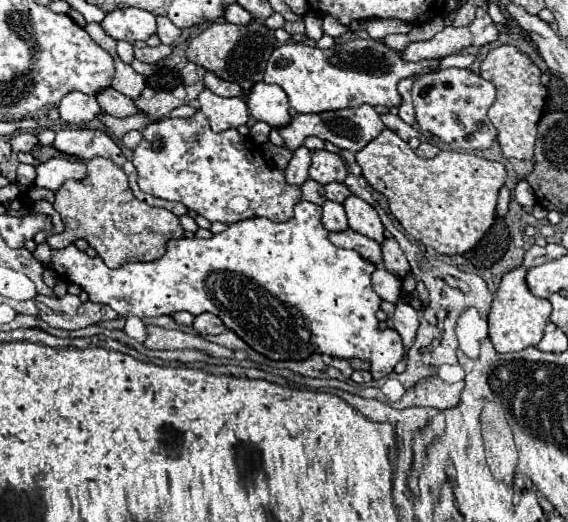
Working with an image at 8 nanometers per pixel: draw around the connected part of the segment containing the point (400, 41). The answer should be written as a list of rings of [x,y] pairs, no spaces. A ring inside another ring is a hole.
[[[406,33],[406,35],[386,35],[386,37],[382,39],[382,43],[388,45],[390,49],[394,49],[394,51],[402,51],[410,41],[414,41],[410,33]]]

